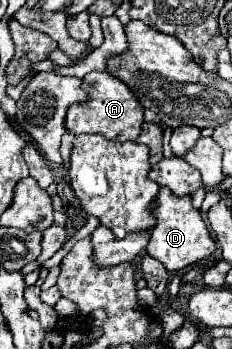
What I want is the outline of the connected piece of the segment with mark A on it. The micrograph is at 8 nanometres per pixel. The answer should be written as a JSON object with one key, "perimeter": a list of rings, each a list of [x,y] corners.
{"perimeter":[[[93,71],[93,73],[85,75],[83,89],[89,91],[89,101],[83,105],[73,105],[69,109],[69,113],[67,113],[67,131],[69,133],[73,133],[73,135],[99,133],[99,135],[105,135],[111,139],[121,139],[121,141],[139,137],[141,125],[143,125],[143,105],[135,99],[131,89],[127,89],[127,85],[123,85],[123,81],[119,81],[117,77],[113,77],[107,71],[103,71],[103,73]]]}

